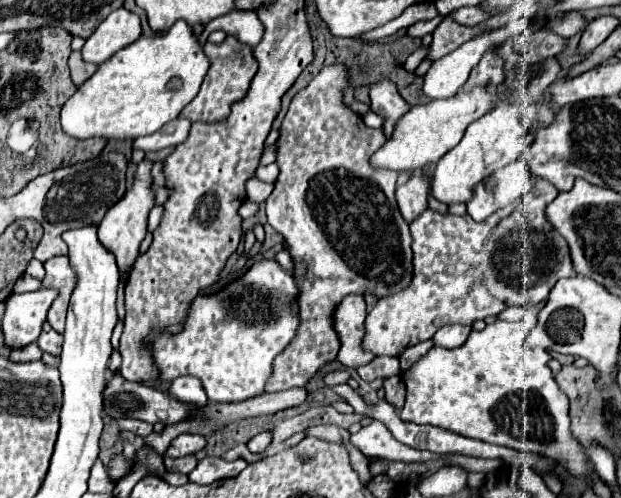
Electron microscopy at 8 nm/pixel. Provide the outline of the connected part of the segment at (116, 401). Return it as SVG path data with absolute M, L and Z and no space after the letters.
M120 371L112 373L106 389L104 389L104 411L110 419L122 419L122 417L132 417L132 419L142 419L146 423L156 423L162 421L164 425L168 423L178 423L190 413L196 411L196 407L184 407L176 399L172 399L168 393L162 393L154 387L148 387L144 383L134 383L128 381L120 375Z

